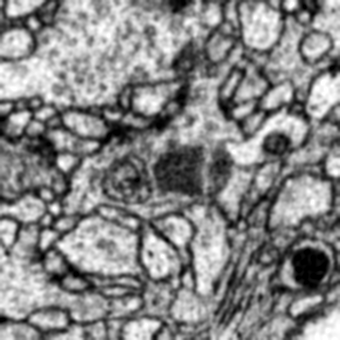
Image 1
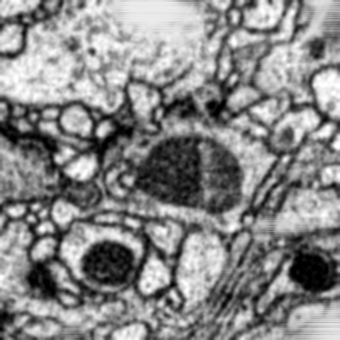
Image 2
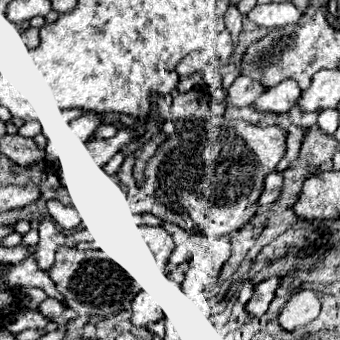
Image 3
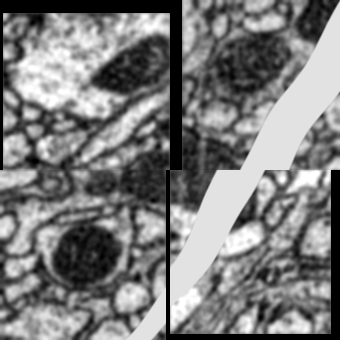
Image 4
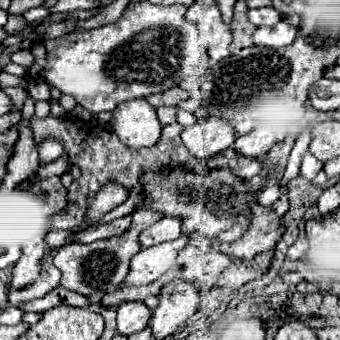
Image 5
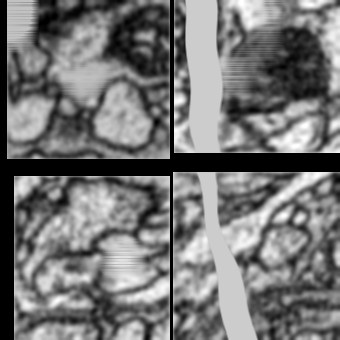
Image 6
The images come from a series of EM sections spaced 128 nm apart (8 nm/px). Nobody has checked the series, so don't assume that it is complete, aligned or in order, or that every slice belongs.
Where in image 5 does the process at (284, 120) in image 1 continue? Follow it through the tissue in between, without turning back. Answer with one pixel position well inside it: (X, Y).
(327, 95)

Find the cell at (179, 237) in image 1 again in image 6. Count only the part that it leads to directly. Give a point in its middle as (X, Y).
(154, 236)

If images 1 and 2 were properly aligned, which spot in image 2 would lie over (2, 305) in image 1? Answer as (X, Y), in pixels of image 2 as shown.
(11, 309)

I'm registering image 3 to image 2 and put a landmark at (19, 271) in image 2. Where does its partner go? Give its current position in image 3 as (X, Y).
(14, 290)

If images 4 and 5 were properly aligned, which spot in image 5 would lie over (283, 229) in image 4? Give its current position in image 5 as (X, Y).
(278, 222)

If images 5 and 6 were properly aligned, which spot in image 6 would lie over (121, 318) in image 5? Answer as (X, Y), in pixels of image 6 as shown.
(121, 326)

